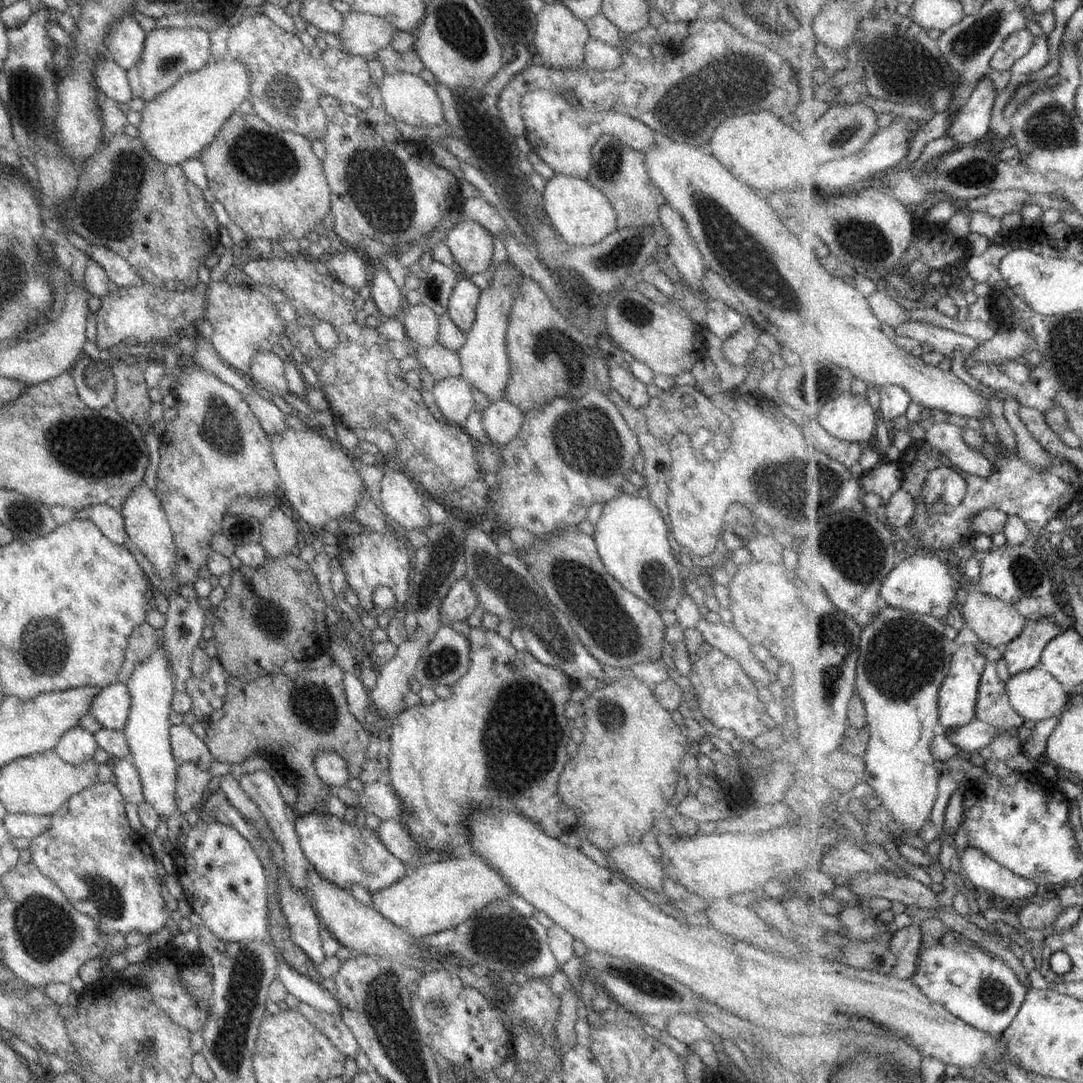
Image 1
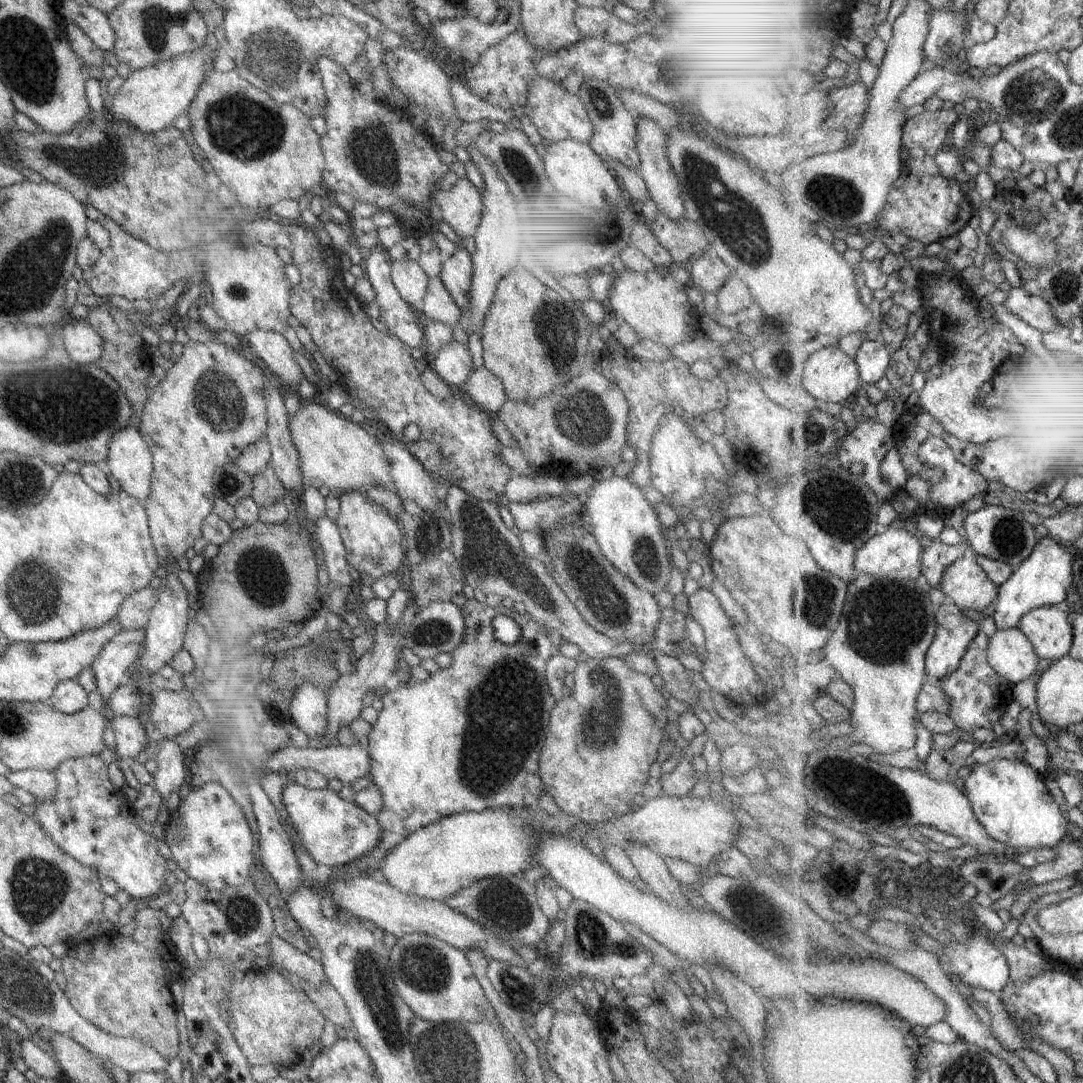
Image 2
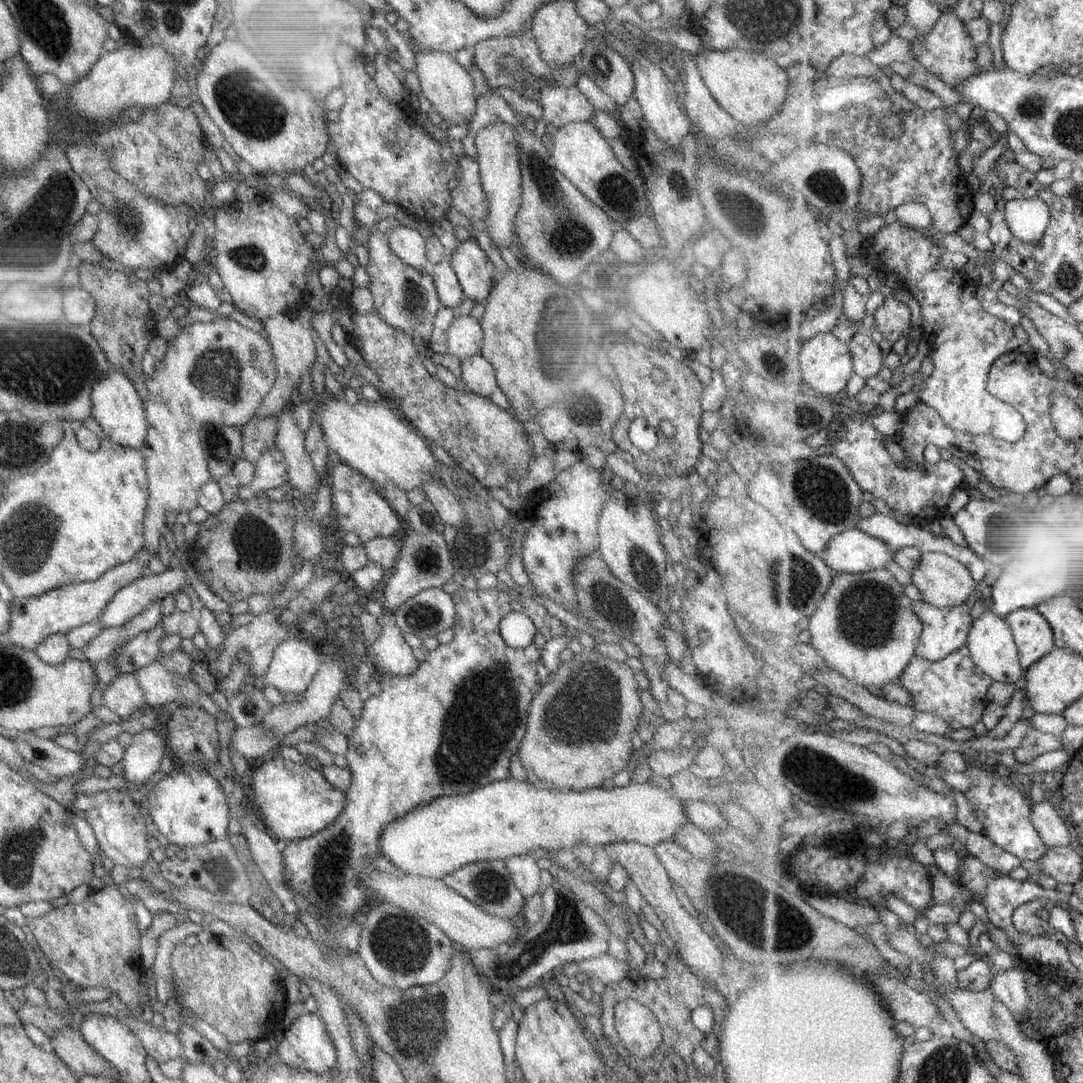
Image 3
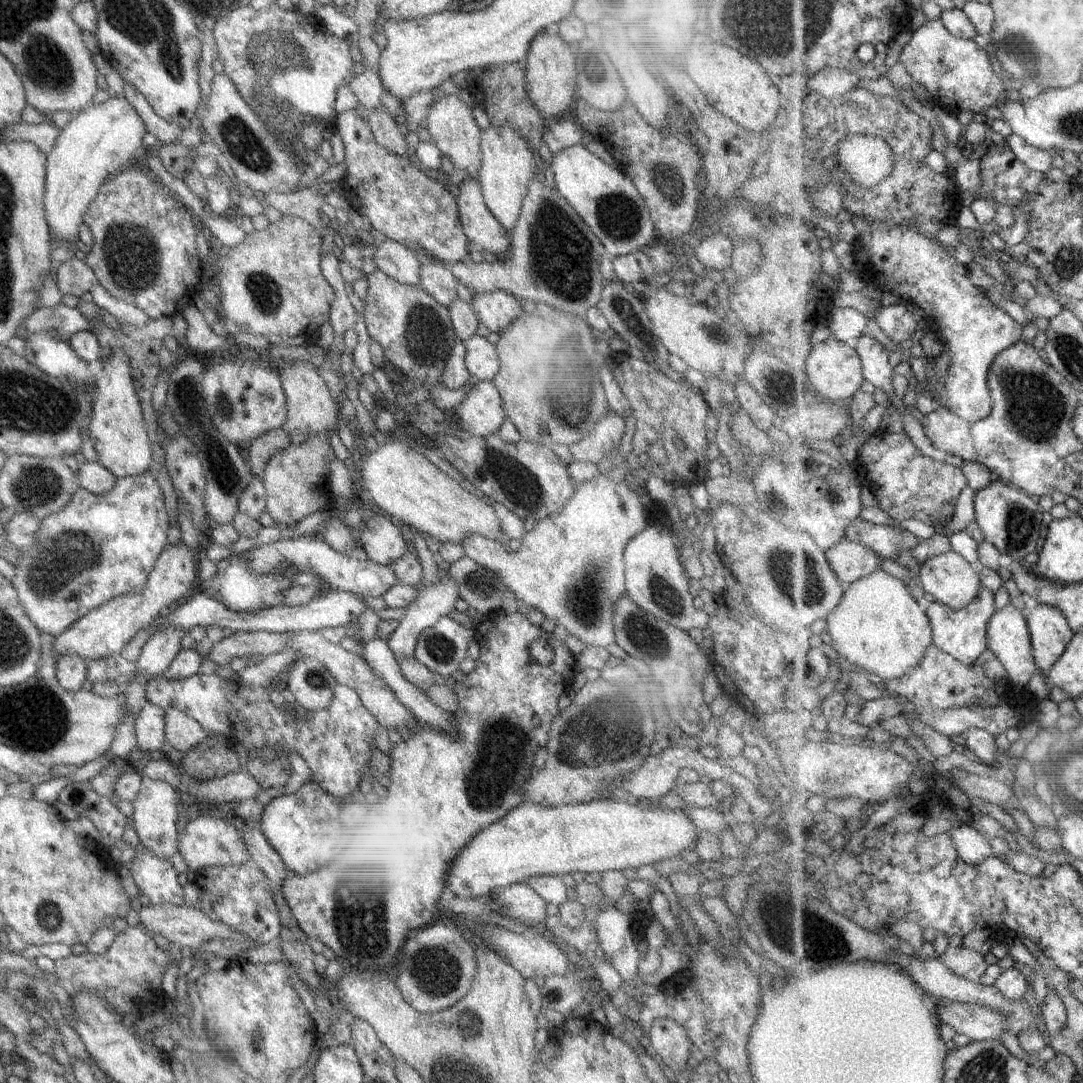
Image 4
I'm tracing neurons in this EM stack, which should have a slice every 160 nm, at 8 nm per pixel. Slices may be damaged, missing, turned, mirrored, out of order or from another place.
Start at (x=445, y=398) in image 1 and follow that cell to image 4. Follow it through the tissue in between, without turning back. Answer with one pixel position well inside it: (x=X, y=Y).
(x=481, y=362)

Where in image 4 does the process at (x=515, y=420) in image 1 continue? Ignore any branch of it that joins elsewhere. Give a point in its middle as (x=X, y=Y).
(x=482, y=412)

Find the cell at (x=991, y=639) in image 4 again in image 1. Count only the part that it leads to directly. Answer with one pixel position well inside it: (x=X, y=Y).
(x=1035, y=695)

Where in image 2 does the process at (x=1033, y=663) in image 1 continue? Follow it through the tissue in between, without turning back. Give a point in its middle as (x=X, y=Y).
(x=1046, y=579)

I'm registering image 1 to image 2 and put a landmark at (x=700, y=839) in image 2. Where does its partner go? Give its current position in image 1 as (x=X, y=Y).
(x=717, y=875)

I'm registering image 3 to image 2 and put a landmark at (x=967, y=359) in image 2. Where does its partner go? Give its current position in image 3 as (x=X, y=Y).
(x=962, y=357)

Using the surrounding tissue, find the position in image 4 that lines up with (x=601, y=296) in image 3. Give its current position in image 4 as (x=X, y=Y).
(x=603, y=313)

